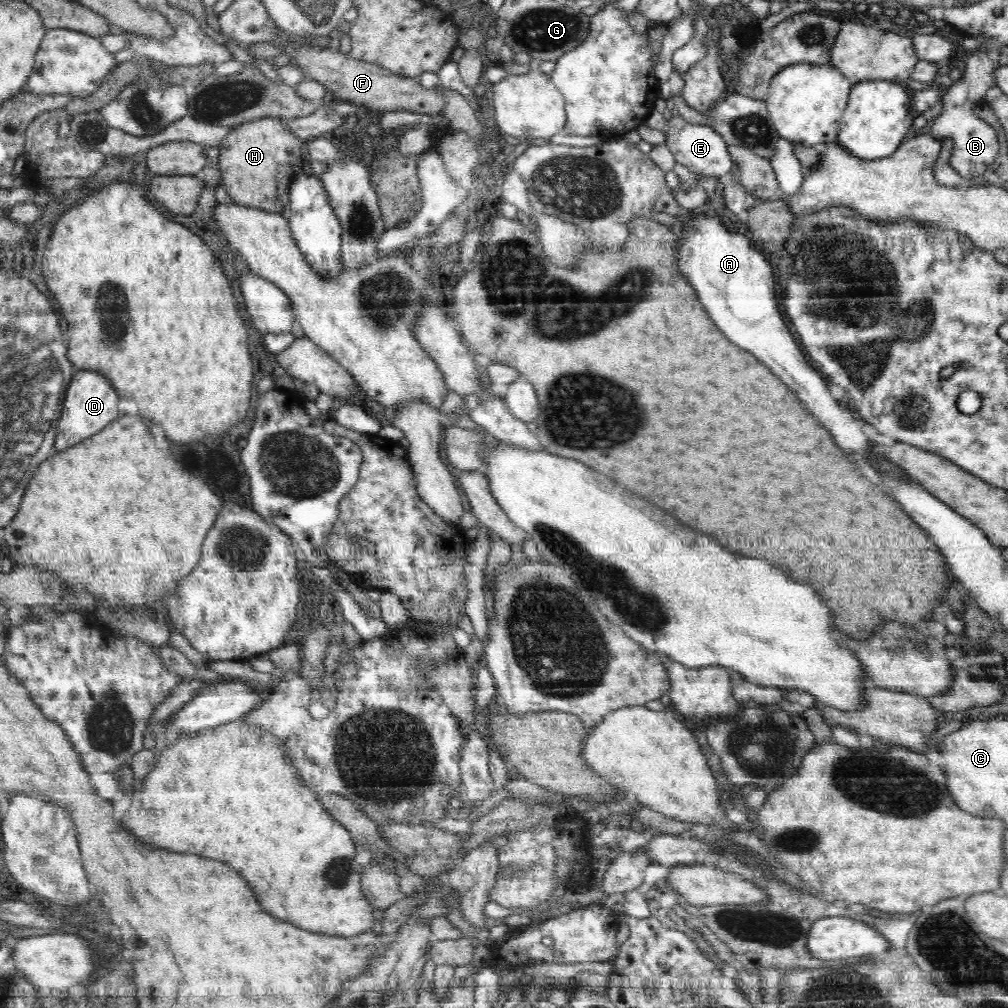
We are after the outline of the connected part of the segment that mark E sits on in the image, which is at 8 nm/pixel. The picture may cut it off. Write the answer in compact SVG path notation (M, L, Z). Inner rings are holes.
M655 110L650 113L645 124L650 126L650 128L662 131L666 135L665 145L675 156L676 162L687 166L690 171L696 173L699 177L715 176L725 179L731 172L734 161L728 154L727 146L729 144L710 126L688 123L675 112L666 121L662 114Z

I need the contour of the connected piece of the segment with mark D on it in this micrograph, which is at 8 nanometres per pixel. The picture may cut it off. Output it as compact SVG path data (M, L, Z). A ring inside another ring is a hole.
M100 369L78 370L67 386L62 412L56 421L55 452L72 448L72 446L80 444L82 440L94 436L94 433L100 432L102 428L106 428L111 420L118 418L118 404L120 404L120 396Z

